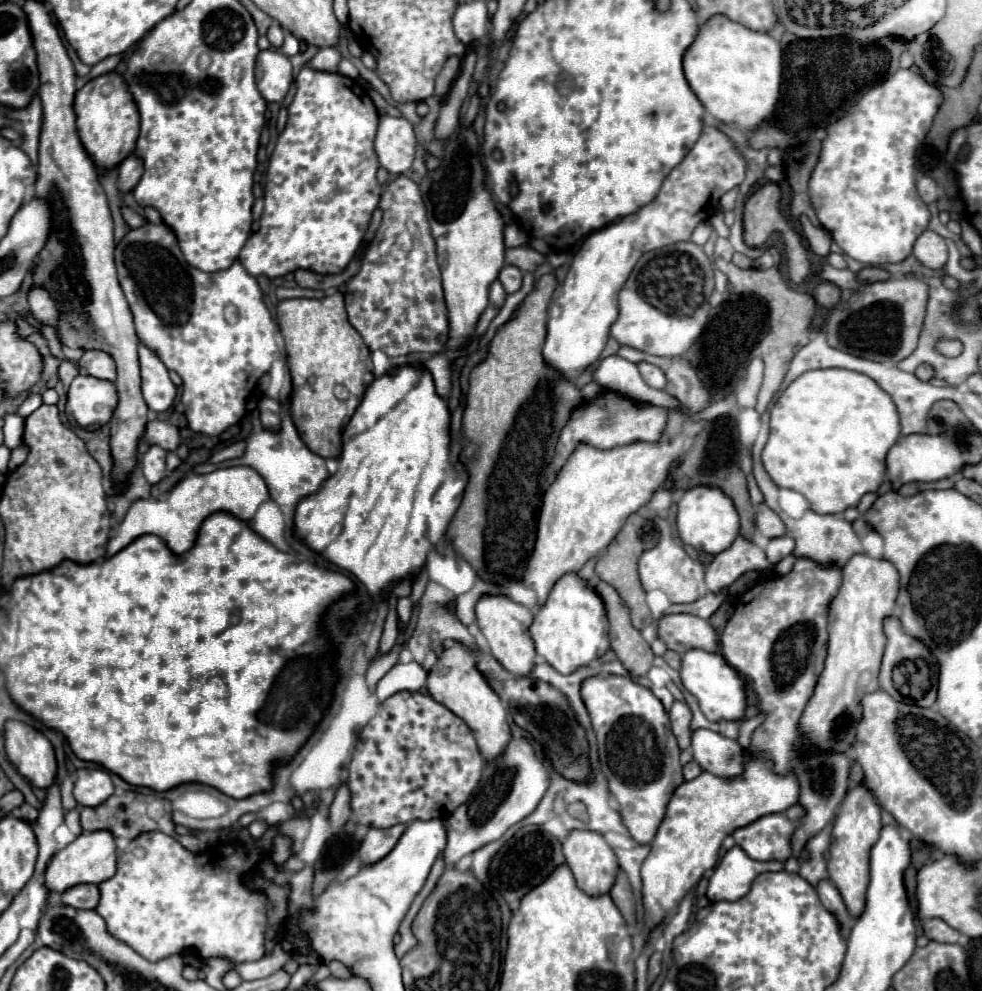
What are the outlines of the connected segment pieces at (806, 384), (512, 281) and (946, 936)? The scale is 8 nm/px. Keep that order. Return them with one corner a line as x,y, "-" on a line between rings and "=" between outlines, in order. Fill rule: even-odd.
815,369
815,371
803,373
801,377
797,377
797,381
793,381
781,393
781,397
777,399
775,407
771,409
771,433
769,433
769,441
767,441
765,449
763,449
761,459
763,459
763,465
765,465
767,473
773,477
773,481
779,487
783,487
783,489
799,491
811,503
811,509
815,513
843,513
849,507
857,507
859,499
865,493
871,493
871,491
879,489
879,485
885,479
885,471
887,471
887,467
885,467
885,455
899,441
899,437
901,437
901,427
899,427
897,407
893,405
893,399
889,397
889,393
885,393
871,377
867,377
863,373
857,373
857,371
849,371
849,369
=
503,267
499,273
499,281
505,287
507,293
517,293
521,289
521,281
523,281
523,273
517,267
=
929,919
923,923
923,931
927,939
939,941
939,943
957,943
959,941
959,931
949,927
943,919

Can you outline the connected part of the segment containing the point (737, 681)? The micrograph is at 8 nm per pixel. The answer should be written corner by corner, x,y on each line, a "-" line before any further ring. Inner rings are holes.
691,649
681,657
681,681
683,687
697,697
703,715
709,721
741,721
747,709
745,679
733,669
721,653
707,653
703,649

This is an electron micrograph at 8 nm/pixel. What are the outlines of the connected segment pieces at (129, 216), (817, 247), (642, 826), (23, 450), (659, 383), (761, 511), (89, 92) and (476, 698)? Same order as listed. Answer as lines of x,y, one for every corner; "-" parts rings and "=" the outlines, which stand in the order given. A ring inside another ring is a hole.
121,205
121,215
123,215
125,223
127,223
131,229
145,225
145,219
143,219
141,215
137,215
137,213
135,213
131,207
125,207
125,205
=
801,215
801,225
803,225
803,233
805,233
805,239
809,241
809,249
815,253
815,255
829,255
829,247
831,247
831,237
825,229
821,227
813,227
811,221
807,219
807,215
=
593,675
583,679
581,697
599,743
601,769
619,801
619,813
637,843
651,843
665,817
667,803
683,783
679,747
661,701
629,675
=
19,445
17,449
11,451
11,459
9,459
9,473
15,471
15,469
17,469
25,459
27,459
27,453
29,453
27,445
=
645,361
637,363
637,367
639,367
639,373
641,373
641,377
645,379
647,385
651,385
655,389
663,389
665,387
665,375
661,373
659,367
655,367
651,363
645,363
=
759,503
755,507
755,511
757,511
755,525
767,539
775,539
775,537
785,535
785,525
783,525
783,521
779,519
779,515
775,511
771,511
765,503
=
111,71
89,79
75,95
75,113
77,113
77,131
83,141
85,151
91,155
97,167
113,169
135,149
139,137
139,109
129,93
125,79
=
455,643
453,647
445,649
437,657
435,667
429,671
427,691
435,701
445,705
449,711
453,711
457,717
461,717
469,725
469,729
473,731
473,737
479,745
479,751
487,763
497,759
507,749
509,739
511,739
507,711
501,705
495,691
481,677
481,673
477,673
477,667
473,665
473,653
465,647
461,647
461,643

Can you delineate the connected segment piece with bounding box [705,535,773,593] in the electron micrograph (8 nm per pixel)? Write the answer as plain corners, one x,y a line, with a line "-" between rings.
739,535
737,541
733,541
733,545
723,553
715,555
707,567
705,589
707,593
719,593
727,589
735,579
739,579
745,571
763,571
769,567
773,567
773,563
767,561
765,553

